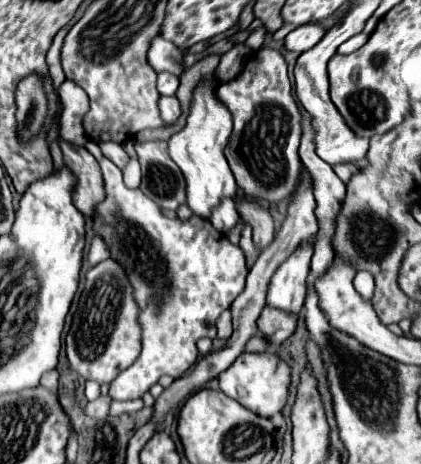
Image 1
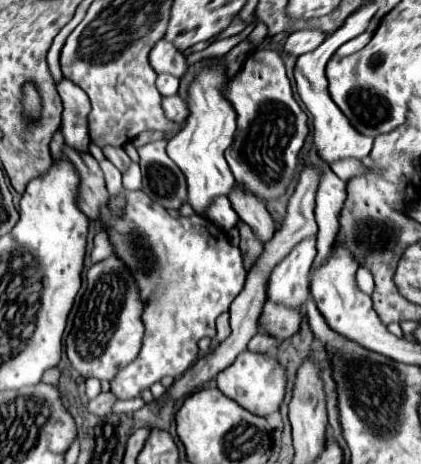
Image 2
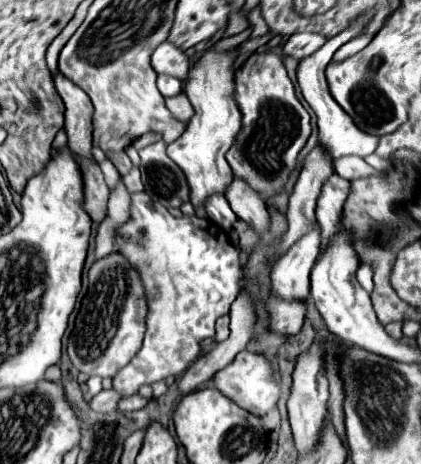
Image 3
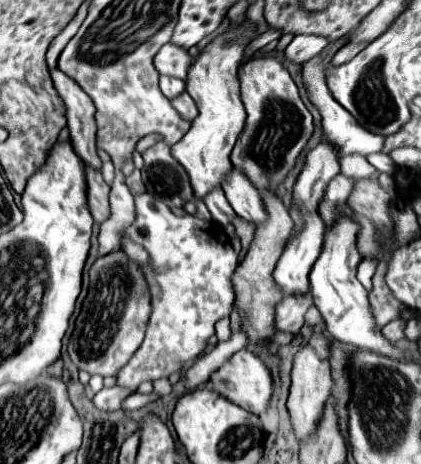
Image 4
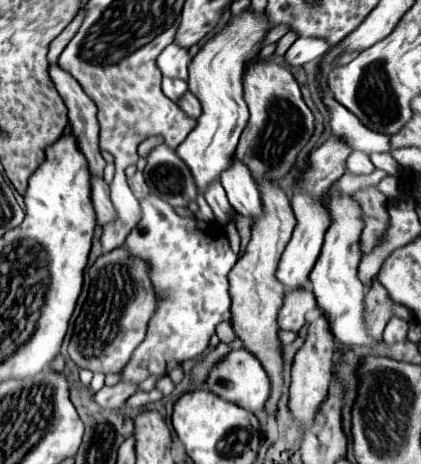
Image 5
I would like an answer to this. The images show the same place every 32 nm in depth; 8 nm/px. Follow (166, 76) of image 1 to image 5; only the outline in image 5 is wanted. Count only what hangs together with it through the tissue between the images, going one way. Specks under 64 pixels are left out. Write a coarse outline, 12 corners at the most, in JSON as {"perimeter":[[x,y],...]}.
{"perimeter":[[164,76],[162,88],[170,100],[178,102],[188,90],[184,80]]}

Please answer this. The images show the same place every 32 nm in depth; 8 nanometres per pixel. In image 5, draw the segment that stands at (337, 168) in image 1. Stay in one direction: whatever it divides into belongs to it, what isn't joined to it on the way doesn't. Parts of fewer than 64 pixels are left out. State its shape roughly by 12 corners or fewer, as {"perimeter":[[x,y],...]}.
{"perimeter":[[354,151],[347,168],[352,173],[370,174],[375,170],[369,155]]}

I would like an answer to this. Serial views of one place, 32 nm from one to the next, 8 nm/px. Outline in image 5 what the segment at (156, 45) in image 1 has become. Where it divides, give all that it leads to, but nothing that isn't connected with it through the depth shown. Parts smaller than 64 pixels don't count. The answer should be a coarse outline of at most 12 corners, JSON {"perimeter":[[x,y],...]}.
{"perimeter":[[170,44],[158,64],[164,76],[188,80],[192,56]]}

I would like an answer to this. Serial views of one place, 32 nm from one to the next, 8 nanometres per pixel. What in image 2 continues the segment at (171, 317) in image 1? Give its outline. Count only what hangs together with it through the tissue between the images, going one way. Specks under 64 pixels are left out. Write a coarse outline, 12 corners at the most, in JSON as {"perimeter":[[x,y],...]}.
{"perimeter":[[102,160],[102,208],[144,300],[120,400],[182,376],[246,280],[204,216],[172,218]]}

